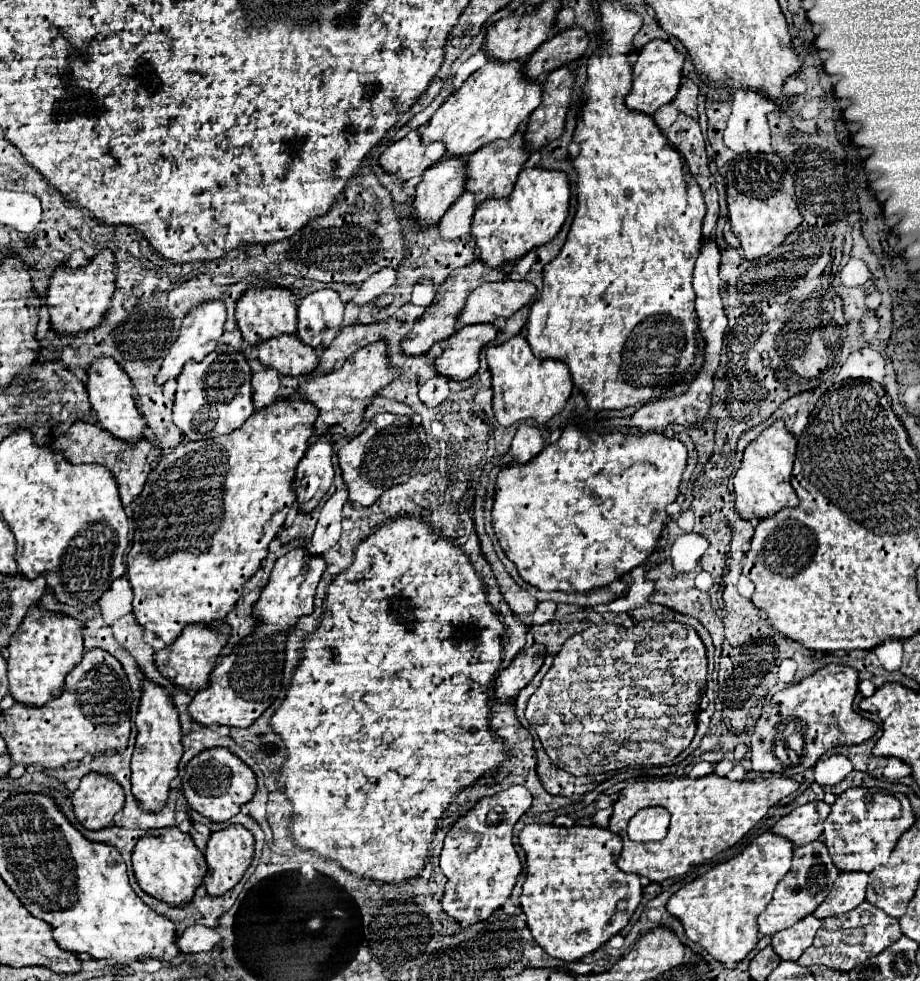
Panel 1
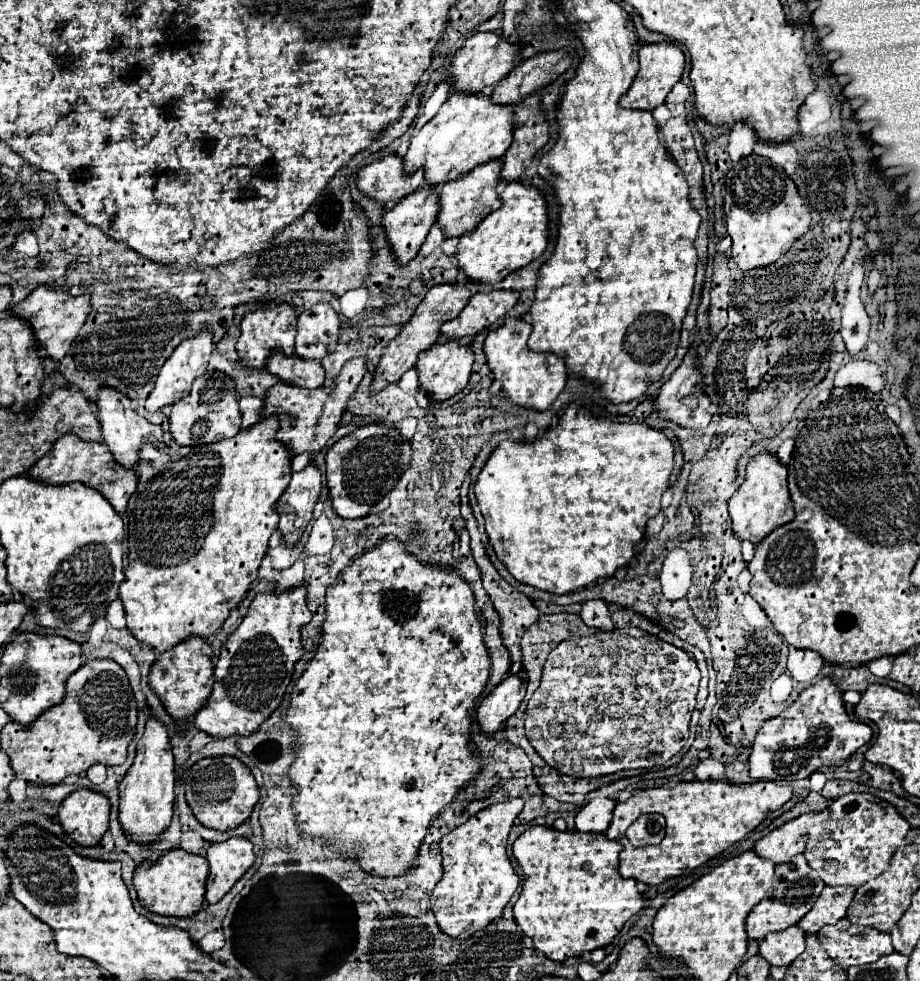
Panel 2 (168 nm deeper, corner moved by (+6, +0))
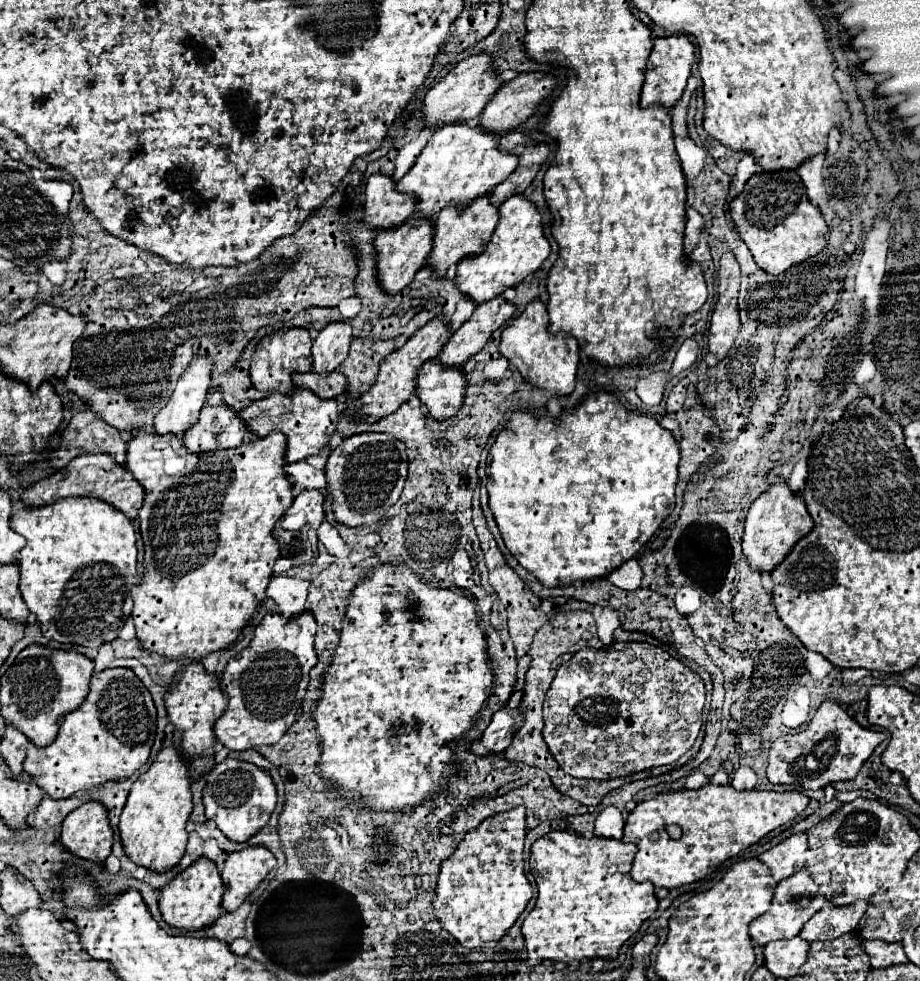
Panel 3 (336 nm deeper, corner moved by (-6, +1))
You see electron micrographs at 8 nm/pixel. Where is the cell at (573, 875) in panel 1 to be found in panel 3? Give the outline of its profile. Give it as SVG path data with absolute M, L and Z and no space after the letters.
M552 830L538 838L530 850L530 870L536 876L538 900L534 910L522 922L522 934L526 938L528 964L538 964L542 960L562 960L574 962L584 958L616 958L620 946L640 928L640 924L652 916L658 908L658 898L650 882L634 882L630 876L632 860L638 846L626 844L622 840L602 838L602 836L580 836L568 834L566 830Z

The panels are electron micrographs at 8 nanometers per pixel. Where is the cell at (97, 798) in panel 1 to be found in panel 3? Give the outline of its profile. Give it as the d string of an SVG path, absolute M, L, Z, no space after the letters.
M88 800L78 810L70 812L62 822L62 844L66 850L92 862L104 862L112 850L110 818L106 818L106 806Z

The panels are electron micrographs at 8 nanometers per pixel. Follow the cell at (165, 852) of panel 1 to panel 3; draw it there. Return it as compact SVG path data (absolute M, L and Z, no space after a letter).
M200 858L198 862L182 870L182 874L176 874L174 880L170 880L166 886L162 886L158 906L164 922L170 926L176 926L180 930L204 928L210 926L220 916L222 894L224 894L224 882L220 878L216 864L208 858Z

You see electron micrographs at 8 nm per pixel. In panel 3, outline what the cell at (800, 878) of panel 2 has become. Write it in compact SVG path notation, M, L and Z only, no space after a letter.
M802 868L802 870L798 870L798 874L792 874L790 878L784 878L784 882L776 886L770 910L764 912L762 916L758 916L750 924L750 936L760 946L766 946L772 940L794 938L802 930L802 926L810 920L810 916L816 914L824 904L826 904L826 898L822 898L822 894L818 894L818 884L810 878L810 872Z

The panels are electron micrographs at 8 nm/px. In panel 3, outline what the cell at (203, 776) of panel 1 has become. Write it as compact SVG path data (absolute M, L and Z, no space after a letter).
M226 758L216 764L206 776L206 788L202 794L206 818L214 820L216 826L234 842L246 842L252 834L262 830L268 824L268 818L276 806L276 786L272 776L258 766Z

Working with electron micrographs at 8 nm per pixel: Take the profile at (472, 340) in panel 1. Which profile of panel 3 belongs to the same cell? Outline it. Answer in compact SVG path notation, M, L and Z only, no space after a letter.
M428 360L418 372L416 390L422 404L428 406L428 414L444 420L454 416L462 406L466 374L460 366L442 366L438 360Z

